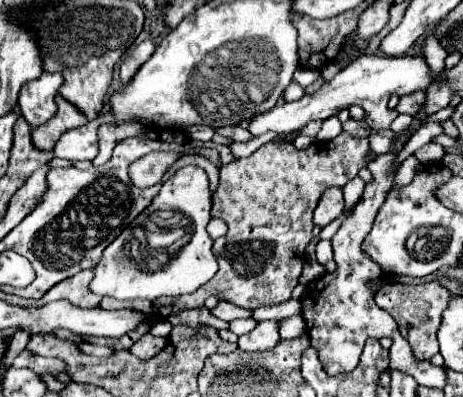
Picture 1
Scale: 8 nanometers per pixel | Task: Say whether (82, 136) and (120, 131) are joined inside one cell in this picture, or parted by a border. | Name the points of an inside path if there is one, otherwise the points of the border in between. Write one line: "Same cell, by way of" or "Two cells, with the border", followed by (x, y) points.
Two cells, with the border (92, 161), (94, 160), (94, 158), (96, 158), (99, 152), (98, 128), (102, 124), (113, 124)

